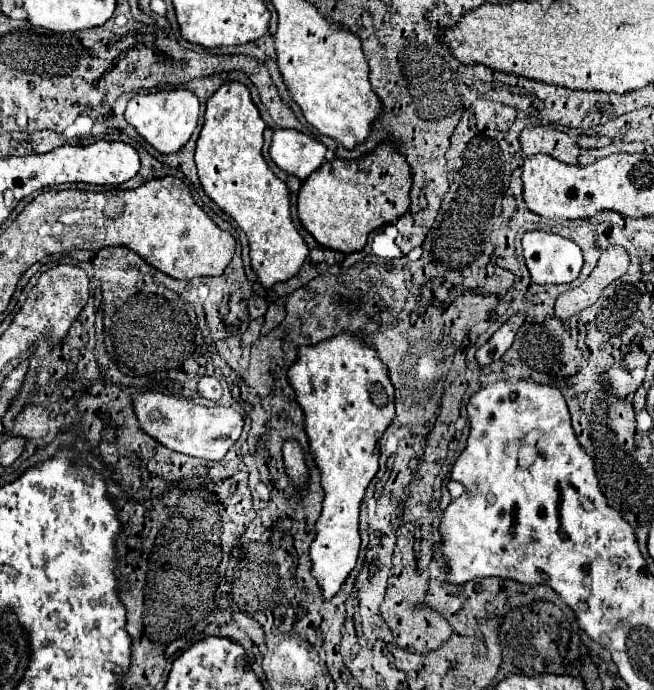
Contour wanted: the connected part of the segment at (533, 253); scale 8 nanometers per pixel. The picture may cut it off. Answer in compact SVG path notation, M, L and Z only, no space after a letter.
M539 230L525 232L523 258L537 284L569 284L583 266L581 248L575 242Z

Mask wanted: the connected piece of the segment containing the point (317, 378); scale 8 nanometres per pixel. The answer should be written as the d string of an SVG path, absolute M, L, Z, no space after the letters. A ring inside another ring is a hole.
M339 334L317 346L301 346L295 364L289 368L289 384L297 392L297 402L305 412L305 432L309 436L315 462L321 470L321 486L325 490L323 512L317 520L317 538L311 544L313 576L319 580L323 596L331 598L339 592L345 578L357 564L361 552L359 538L359 506L365 490L379 470L379 440L391 420L395 418L393 386L387 376L387 368L377 358L375 350L363 346L361 340L351 334Z

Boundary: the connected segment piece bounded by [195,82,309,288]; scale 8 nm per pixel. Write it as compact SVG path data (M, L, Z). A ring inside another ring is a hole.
M225 82L219 86L219 90L207 100L207 112L205 112L205 122L201 128L201 134L197 138L197 148L195 148L195 162L201 178L201 186L205 194L225 212L229 214L239 228L247 234L249 238L249 254L251 254L251 266L259 278L259 282L265 288L271 288L277 282L285 282L293 278L299 268L303 266L309 248L297 228L291 222L291 212L289 212L289 190L285 182L281 182L273 170L267 166L261 148L263 148L263 130L265 122L259 116L257 106L251 100L251 94L245 84L241 82Z

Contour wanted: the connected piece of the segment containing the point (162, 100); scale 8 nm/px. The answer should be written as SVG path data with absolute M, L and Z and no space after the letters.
M165 90L155 94L137 94L129 100L125 120L161 154L179 152L191 138L199 118L199 100L191 90Z

